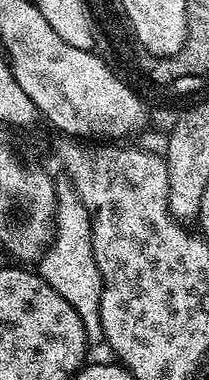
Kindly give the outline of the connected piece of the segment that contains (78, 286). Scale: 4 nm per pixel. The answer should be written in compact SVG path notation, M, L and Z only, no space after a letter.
M66 178L55 180L55 231L50 244L37 261L37 271L41 279L49 282L77 314L81 314L81 326L85 326L88 345L95 346L103 340L101 330L101 270L93 258L93 238L91 237L91 216L85 210L71 181Z

